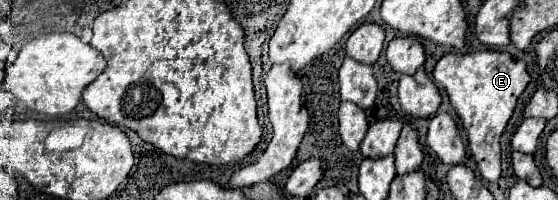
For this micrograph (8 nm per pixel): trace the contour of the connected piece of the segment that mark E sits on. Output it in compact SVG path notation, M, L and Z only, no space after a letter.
M483 49L475 53L447 53L433 71L435 81L445 87L451 105L463 121L469 147L485 181L497 181L501 175L501 135L515 111L519 95L527 89L531 77L523 61L515 61L507 51Z

